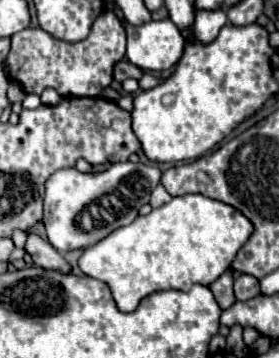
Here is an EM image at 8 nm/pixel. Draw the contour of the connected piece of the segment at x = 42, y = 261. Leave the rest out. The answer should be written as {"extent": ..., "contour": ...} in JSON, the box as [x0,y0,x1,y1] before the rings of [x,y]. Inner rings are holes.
{"extent":[25,233,69,273],"contour":[[[27,233],[27,243],[25,243],[25,251],[31,255],[33,263],[37,267],[43,269],[57,269],[61,273],[69,273],[69,265],[65,263],[65,259],[61,257],[61,253],[57,253],[49,241],[41,239],[35,233]]]}

